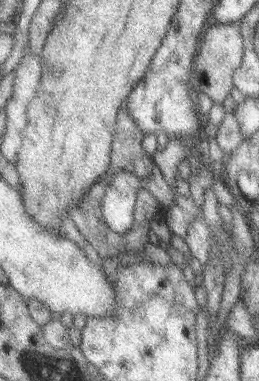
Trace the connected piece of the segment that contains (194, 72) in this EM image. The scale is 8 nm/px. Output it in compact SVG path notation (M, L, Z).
M238 23L215 24L201 35L199 48L196 48L188 84L192 93L208 96L213 103L221 103L232 88L233 71L240 65L242 57L242 36Z

